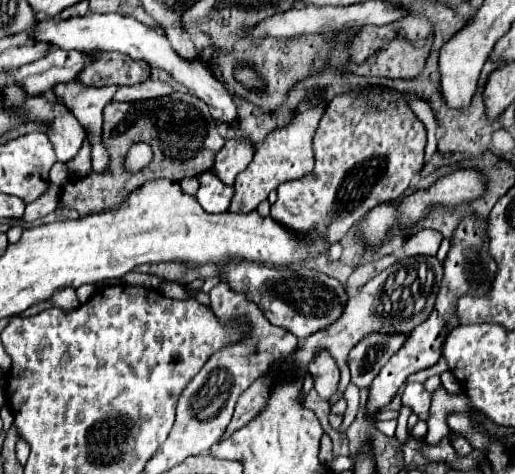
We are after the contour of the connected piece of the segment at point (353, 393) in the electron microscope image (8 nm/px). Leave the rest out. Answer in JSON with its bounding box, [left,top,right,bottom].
[338,382,360,433]

